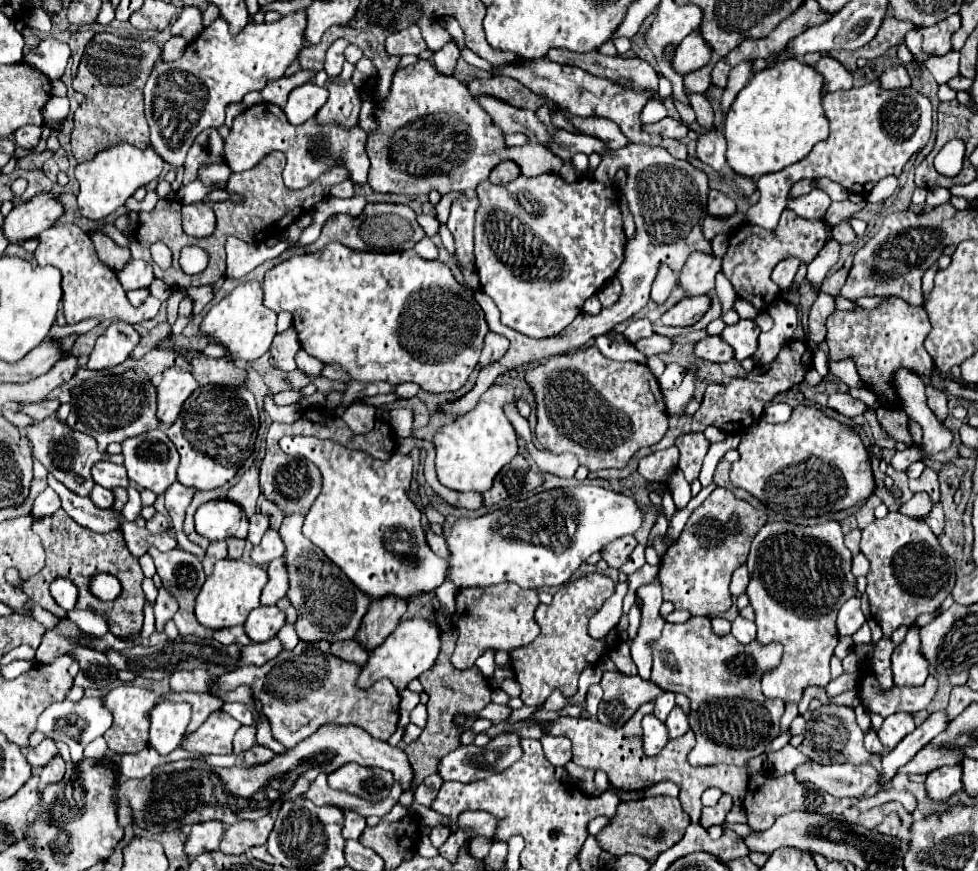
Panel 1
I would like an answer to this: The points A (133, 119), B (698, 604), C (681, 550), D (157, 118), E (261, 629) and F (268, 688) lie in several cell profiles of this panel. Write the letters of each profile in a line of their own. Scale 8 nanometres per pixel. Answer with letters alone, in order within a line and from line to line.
A
B C
D
E
F

